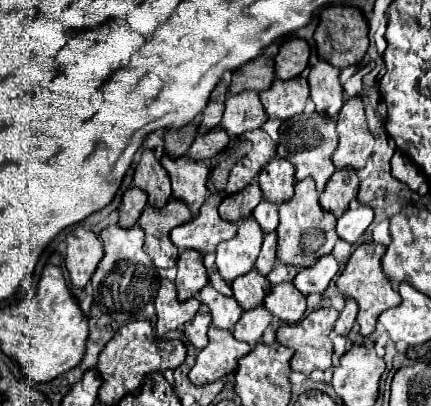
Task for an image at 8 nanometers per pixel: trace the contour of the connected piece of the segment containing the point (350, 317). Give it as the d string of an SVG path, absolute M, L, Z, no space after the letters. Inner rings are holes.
M348 298L346 308L340 312L340 316L338 316L336 324L334 324L334 334L346 336L352 330L354 322L356 322L356 314L358 314L358 304L352 298Z

